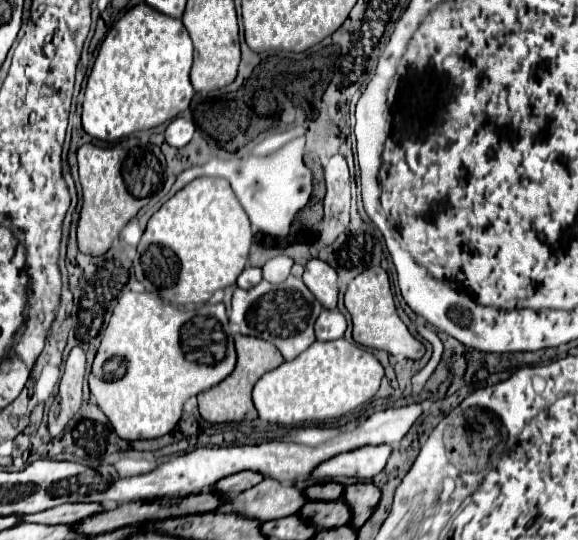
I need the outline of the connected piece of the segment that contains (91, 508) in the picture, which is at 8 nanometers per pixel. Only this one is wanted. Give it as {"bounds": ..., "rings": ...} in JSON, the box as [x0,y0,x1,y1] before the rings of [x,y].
{"bounds":[23,502,105,524],"rings":[[[75,502],[75,504],[61,504],[53,510],[29,514],[23,522],[37,522],[37,524],[75,524],[81,522],[97,512],[103,512],[105,506],[97,502]]]}

